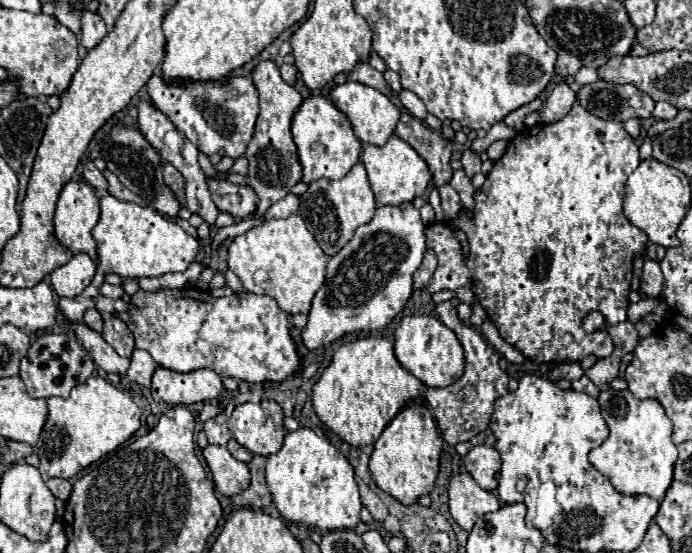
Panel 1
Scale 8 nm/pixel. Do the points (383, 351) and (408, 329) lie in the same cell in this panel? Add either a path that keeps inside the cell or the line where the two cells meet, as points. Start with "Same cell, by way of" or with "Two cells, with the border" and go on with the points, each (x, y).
Two cells, with the border (392, 340), (395, 356), (401, 363), (401, 366), (411, 372), (421, 384), (424, 384), (425, 388)

